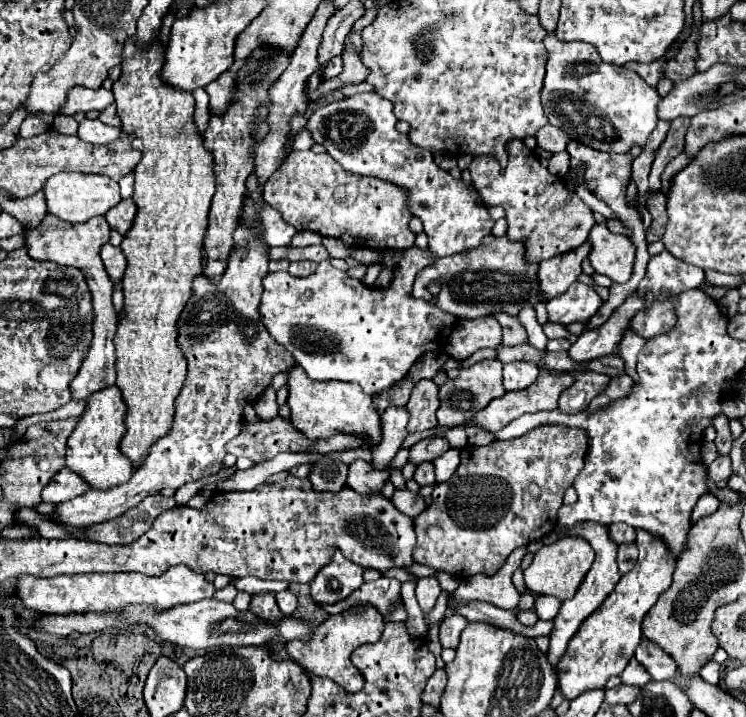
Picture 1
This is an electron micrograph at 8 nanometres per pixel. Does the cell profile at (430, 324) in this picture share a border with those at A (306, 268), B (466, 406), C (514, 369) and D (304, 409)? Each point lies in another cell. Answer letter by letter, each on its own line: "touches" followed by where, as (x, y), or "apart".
A: touches (302, 276)
B: apart
C: apart
D: touches (333, 379)

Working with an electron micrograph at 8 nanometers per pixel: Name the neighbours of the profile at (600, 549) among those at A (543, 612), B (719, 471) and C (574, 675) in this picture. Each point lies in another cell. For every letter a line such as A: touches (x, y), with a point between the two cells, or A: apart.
A: touches (557, 611)
B: apart
C: touches (584, 622)

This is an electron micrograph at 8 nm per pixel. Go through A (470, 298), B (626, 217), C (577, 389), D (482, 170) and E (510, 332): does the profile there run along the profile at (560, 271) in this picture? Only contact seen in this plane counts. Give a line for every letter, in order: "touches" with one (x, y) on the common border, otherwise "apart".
A: touches (537, 282)
B: apart
C: apart
D: touches (565, 253)
E: apart

